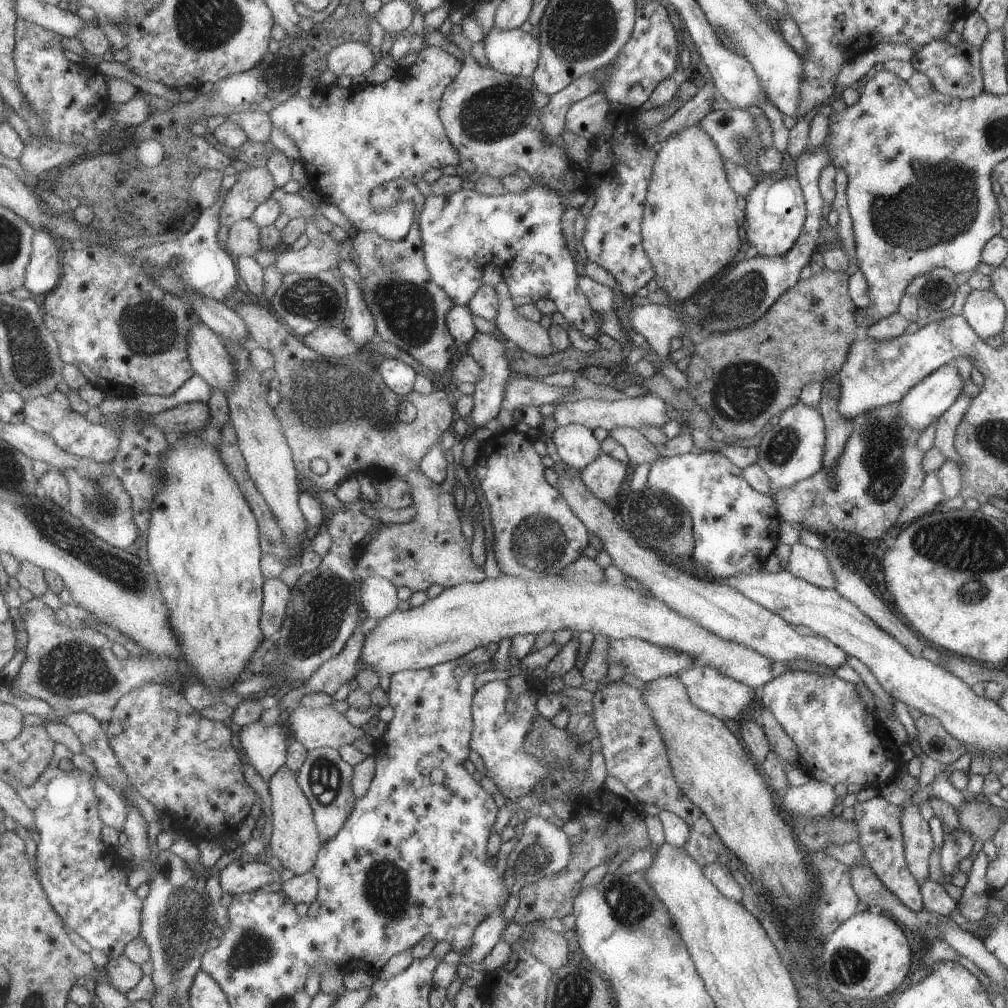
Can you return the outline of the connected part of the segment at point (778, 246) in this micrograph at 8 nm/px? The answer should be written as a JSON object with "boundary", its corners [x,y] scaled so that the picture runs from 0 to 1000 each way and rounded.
{"boundary":[[[790,173],[767,180],[760,175],[738,194],[739,216],[735,221],[739,226],[739,236],[756,255],[776,253],[785,246],[794,231],[799,211],[798,196]]]}

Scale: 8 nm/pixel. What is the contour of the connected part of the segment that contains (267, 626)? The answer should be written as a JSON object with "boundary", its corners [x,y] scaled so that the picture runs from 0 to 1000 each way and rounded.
{"boundary":[[[264,574],[260,601],[260,624],[265,634],[274,634],[284,617],[289,584],[281,575]]]}

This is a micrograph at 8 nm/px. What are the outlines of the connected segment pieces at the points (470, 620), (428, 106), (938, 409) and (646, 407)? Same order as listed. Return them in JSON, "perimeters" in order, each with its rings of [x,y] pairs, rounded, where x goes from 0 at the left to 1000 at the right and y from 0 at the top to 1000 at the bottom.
{"perimeters":[[[[497,568],[492,574],[483,574],[478,578],[457,578],[441,583],[437,590],[426,594],[420,601],[410,602],[405,606],[394,604],[383,614],[374,617],[374,621],[363,631],[357,655],[376,671],[389,672],[400,666],[419,666],[453,655],[475,641],[483,641],[499,633],[508,634],[513,629],[537,629],[561,624],[566,624],[570,629],[581,625],[587,630],[596,629],[610,635],[630,632],[655,642],[666,642],[686,651],[688,659],[706,661],[719,671],[750,686],[767,673],[762,653],[738,641],[715,635],[689,619],[689,616],[670,609],[649,591],[616,579],[564,576],[559,570],[523,575],[521,572]]],[[[422,47],[412,63],[378,83],[361,83],[357,86],[333,86],[331,83],[320,93],[306,97],[289,96],[268,111],[272,125],[284,131],[298,147],[301,175],[311,177],[311,188],[317,198],[331,202],[356,229],[372,229],[387,239],[399,239],[408,228],[412,216],[409,200],[398,200],[385,208],[372,208],[366,203],[366,194],[372,185],[392,177],[403,177],[414,183],[430,167],[445,163],[455,165],[459,154],[447,141],[438,114],[439,94],[443,86],[454,77],[460,61],[438,47]]],[[[938,360],[898,390],[890,400],[891,408],[904,425],[914,429],[945,401],[955,381],[946,360]]],[[[642,389],[633,394],[621,394],[613,398],[599,398],[598,396],[577,396],[571,399],[557,400],[551,403],[553,408],[553,421],[563,423],[566,420],[574,420],[583,426],[592,423],[599,425],[606,431],[609,426],[625,425],[638,427],[642,423],[657,425],[660,419],[664,419],[662,400],[653,393]]]]}

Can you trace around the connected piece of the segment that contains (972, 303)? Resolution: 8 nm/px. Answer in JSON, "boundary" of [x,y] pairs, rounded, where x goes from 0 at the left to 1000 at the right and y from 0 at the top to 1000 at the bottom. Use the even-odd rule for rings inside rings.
{"boundary":[[[965,287],[954,304],[953,313],[972,336],[994,329],[999,306],[981,287]]]}

